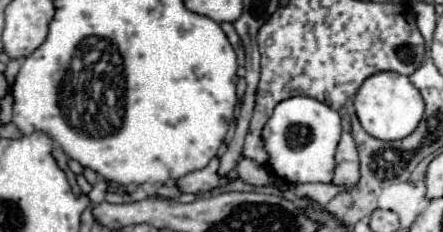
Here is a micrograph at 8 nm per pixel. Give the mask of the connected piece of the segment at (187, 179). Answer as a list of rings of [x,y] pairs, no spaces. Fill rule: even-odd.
[[[213,157],[207,167],[181,177],[175,185],[179,187],[181,193],[205,193],[205,191],[217,189],[227,183],[227,179],[221,179],[217,175],[217,167],[219,167],[219,159]]]

